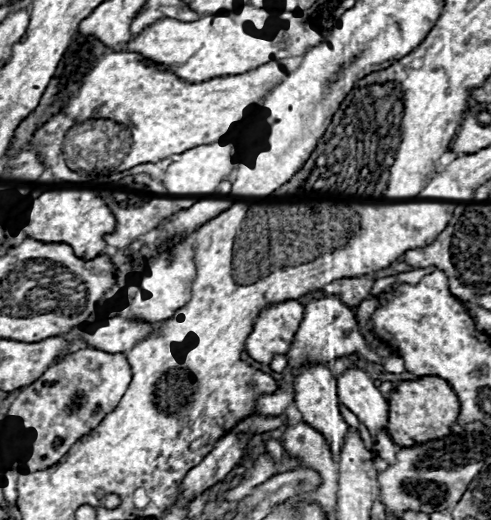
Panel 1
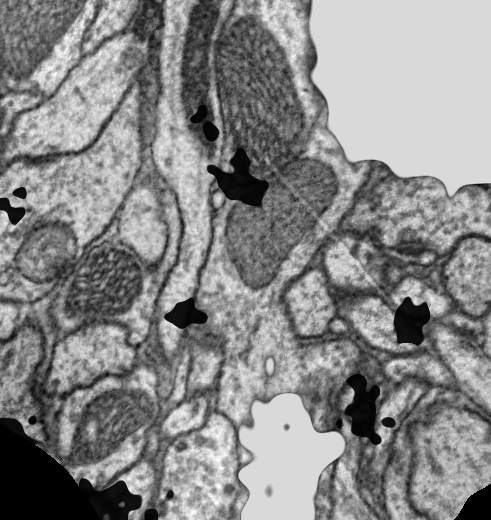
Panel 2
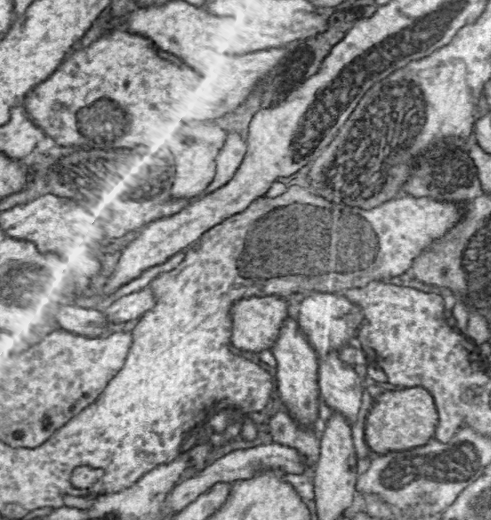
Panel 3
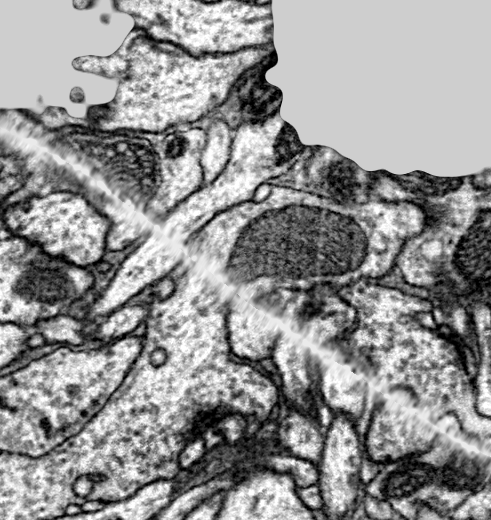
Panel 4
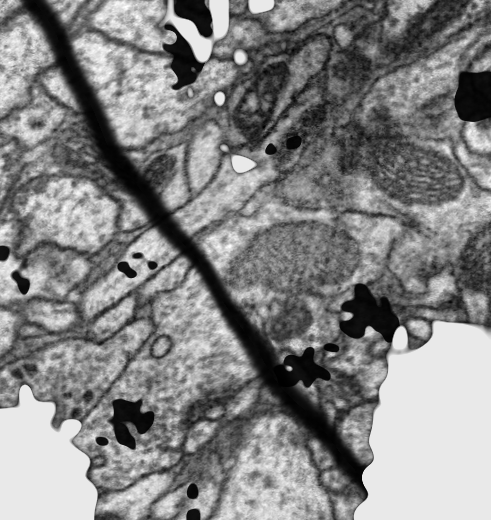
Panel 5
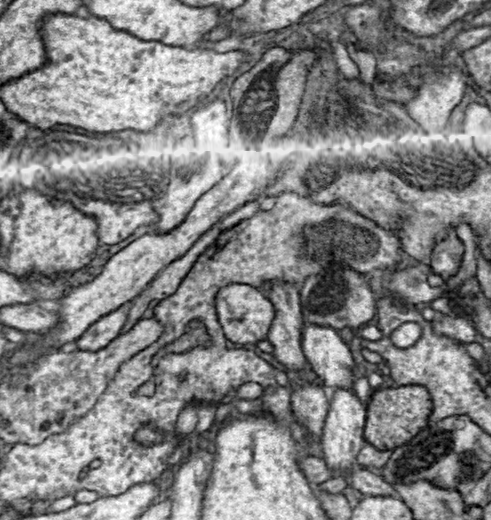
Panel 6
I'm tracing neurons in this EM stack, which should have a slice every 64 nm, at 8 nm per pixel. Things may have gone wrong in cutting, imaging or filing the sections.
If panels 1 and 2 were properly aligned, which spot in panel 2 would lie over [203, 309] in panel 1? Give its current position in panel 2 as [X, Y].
[247, 331]

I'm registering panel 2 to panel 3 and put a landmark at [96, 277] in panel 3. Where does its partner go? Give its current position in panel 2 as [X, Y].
[155, 386]

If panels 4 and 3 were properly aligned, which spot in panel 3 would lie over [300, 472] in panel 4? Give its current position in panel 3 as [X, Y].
[297, 460]

